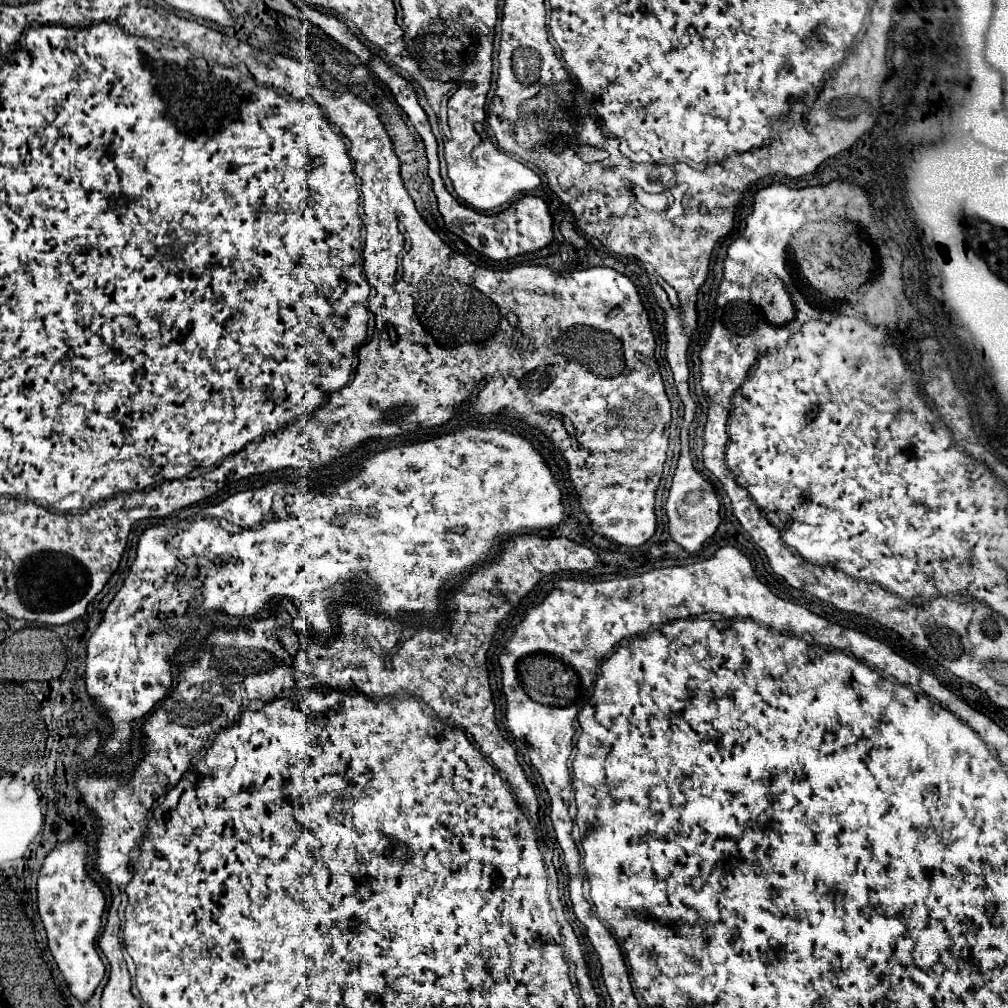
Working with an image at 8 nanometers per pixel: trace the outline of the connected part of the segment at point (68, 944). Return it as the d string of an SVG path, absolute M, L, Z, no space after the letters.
M76 833L48 853L38 877L38 913L46 927L48 947L70 991L80 1001L88 1001L104 977L104 963L96 951L96 939L102 927L106 897L102 887L88 875L86 855L88 843Z

